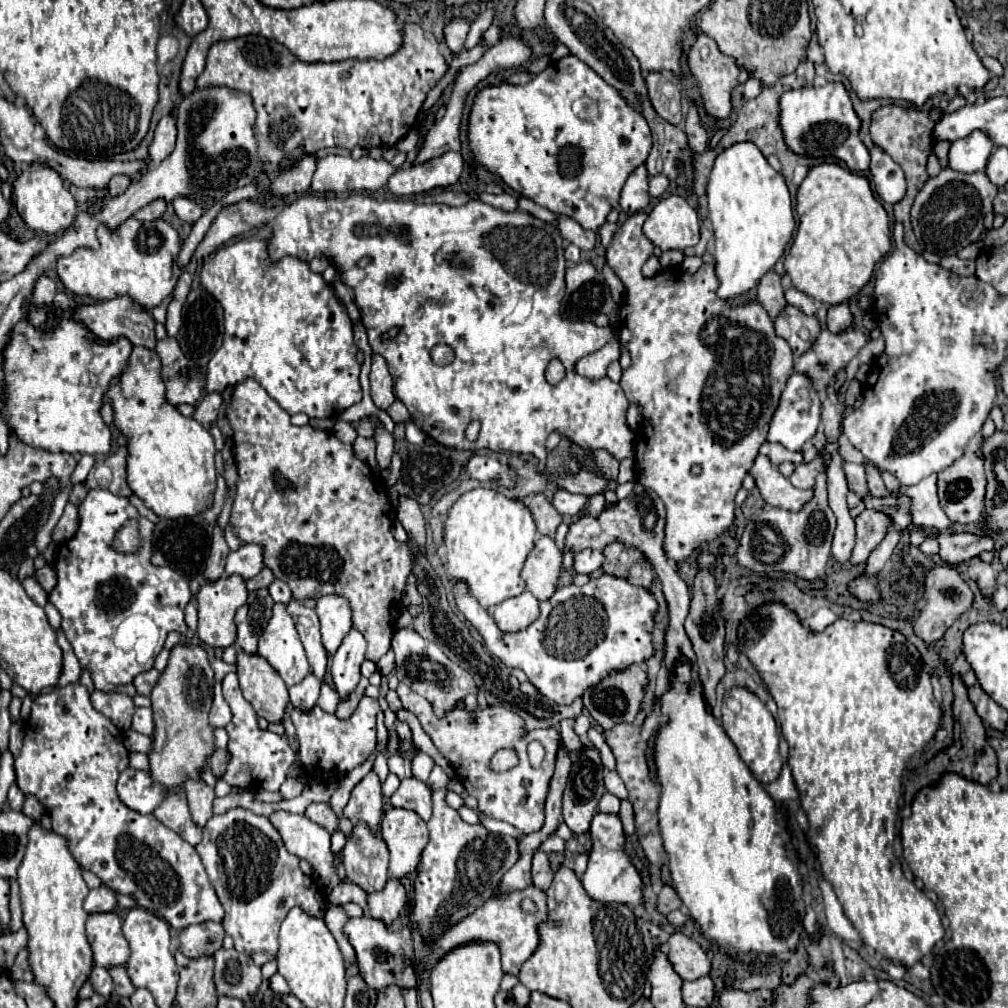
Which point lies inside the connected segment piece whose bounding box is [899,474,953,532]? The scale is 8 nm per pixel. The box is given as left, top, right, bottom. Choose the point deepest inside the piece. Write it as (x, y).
(924, 508)

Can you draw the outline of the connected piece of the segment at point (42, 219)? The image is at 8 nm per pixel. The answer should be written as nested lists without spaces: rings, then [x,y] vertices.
[[[33,162],[27,170],[23,170],[15,182],[13,182],[13,200],[17,206],[17,212],[21,214],[23,222],[33,228],[35,232],[47,232],[47,234],[61,234],[75,222],[77,202],[71,196],[71,192],[63,186],[61,176],[53,172],[47,164]]]

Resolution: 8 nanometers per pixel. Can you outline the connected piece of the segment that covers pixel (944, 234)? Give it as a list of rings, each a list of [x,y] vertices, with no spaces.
[[[943,168],[939,176],[929,178],[917,192],[911,208],[911,224],[919,244],[937,256],[953,256],[961,248],[979,240],[983,228],[983,216],[991,210],[991,204],[999,188],[989,182],[985,172],[963,174],[951,168]]]

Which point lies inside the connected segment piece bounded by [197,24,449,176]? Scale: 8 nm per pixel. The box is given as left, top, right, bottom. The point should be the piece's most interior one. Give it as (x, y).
(366, 103)

